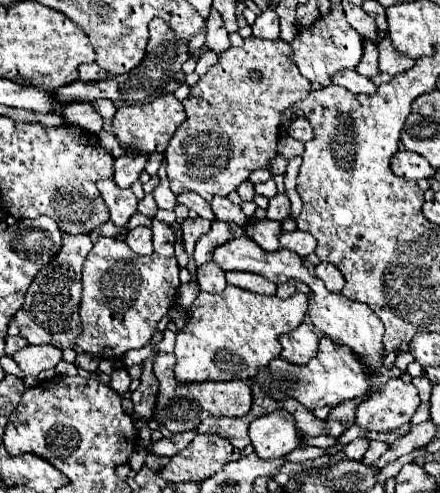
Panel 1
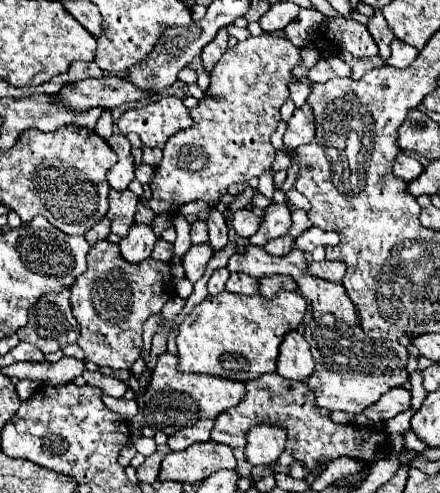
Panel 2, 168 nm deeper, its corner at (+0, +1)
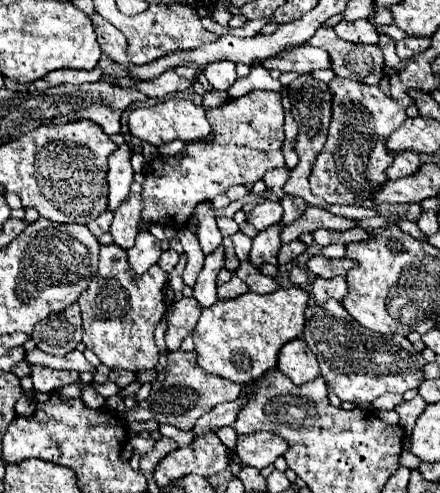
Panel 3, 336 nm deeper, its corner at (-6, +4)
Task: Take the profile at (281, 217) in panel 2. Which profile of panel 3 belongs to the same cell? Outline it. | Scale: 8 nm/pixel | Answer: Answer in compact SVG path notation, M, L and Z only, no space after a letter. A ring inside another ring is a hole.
M278 222L254 236L252 250L250 250L250 262L254 266L260 266L262 262L270 262L278 266L278 250L280 250L280 232L284 230L284 222Z

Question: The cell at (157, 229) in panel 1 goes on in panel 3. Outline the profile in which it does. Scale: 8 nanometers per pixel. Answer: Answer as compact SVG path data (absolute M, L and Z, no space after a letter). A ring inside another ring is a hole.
M166 250L166 252L162 252L158 264L160 264L166 272L170 272L170 270L178 264L178 260L180 260L180 256L178 256L174 250Z

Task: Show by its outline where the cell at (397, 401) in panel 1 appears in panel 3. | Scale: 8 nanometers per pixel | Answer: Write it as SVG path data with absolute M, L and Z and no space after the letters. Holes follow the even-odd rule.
M384 394L384 396L380 396L378 400L372 402L372 408L374 410L394 410L402 402L404 402L402 394Z

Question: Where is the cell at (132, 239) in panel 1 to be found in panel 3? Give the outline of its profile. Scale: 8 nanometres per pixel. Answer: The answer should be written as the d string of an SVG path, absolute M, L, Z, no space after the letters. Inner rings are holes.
M140 230L138 236L136 236L136 244L128 250L130 268L132 268L136 274L144 274L150 266L154 266L154 264L158 262L160 254L162 254L160 240L154 238L150 232Z

